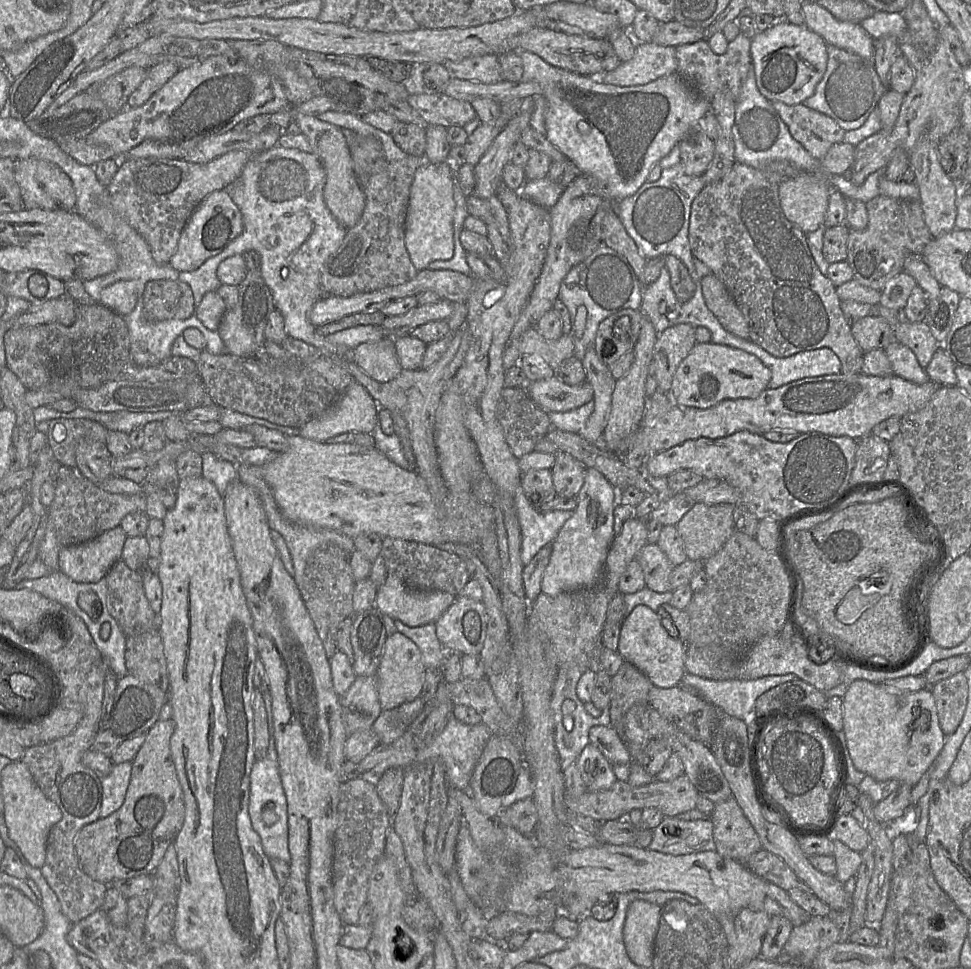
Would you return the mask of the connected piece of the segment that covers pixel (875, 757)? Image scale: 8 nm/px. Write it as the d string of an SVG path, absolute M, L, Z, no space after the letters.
M855 680L848 684L842 697L843 732L850 758L855 768L876 781L898 780L915 786L922 775L929 770L941 749L946 736L943 734L930 687L916 691L903 692L880 683Z

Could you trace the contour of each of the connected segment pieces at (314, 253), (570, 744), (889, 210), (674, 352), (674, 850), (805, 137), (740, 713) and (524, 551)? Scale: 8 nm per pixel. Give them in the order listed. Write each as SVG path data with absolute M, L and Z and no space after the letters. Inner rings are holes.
M275 145L263 152L254 154L245 164L240 175L225 187L225 191L239 207L243 218L243 230L219 254L208 258L200 267L192 271L181 271L180 281L188 284L193 293L195 309L207 292L217 291L222 285L217 277L218 265L226 258L246 251L256 251L260 256L259 271L266 283L275 293L279 289L279 280L287 277L290 284L303 283L303 289L296 287L296 305L299 305L300 328L291 338L302 340L333 358L344 358L350 349L345 345L334 345L326 340L326 336L319 334L309 320L309 314L314 304L325 294L320 282L321 270L327 259L341 246L346 229L336 220L327 207L323 191L326 182L325 169L312 152L303 152L297 148L285 148Z
M573 665L572 667L559 667L558 676L551 697L551 708L555 720L555 746L563 770L571 763L576 762L582 750L590 743L588 733L591 727L609 727L611 724L609 706L601 711L600 717L593 718L586 712L584 704L577 696L577 683L586 670L588 670L586 667L579 665Z
M877 195L866 204L868 224L864 230L850 229L847 259L854 279L869 288L881 291L886 283L903 271L905 258L913 253L922 255L931 240L919 200L901 200Z
M687 323L669 327L658 336L653 360L660 391L669 394L677 368L695 344L696 327Z
M664 816L653 829L652 840L647 849L671 855L714 851L712 821L687 821L677 816Z
M771 101L792 137L814 158L821 160L830 147L843 142L845 130L831 117L804 104L786 105Z
M686 672L686 687L717 709L741 720L754 717L756 699L769 689L799 679L795 674L765 676L754 680L711 680Z
M520 486L514 498L521 528L521 560L528 565L539 550L551 544L564 523L572 516L568 510L541 512L532 506Z

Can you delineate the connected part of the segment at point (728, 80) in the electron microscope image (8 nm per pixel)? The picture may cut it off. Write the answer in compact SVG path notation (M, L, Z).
M740 32L733 41L729 42L726 52L722 55L714 53L705 39L691 44L678 45L675 47L676 73L695 92L710 103L715 94L725 88L732 91L737 103L742 84L751 68L750 44L751 39Z

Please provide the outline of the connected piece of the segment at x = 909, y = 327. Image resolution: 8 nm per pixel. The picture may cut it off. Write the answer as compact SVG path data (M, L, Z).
M903 319L894 329L894 339L912 350L923 369L941 347L924 321L911 323Z

